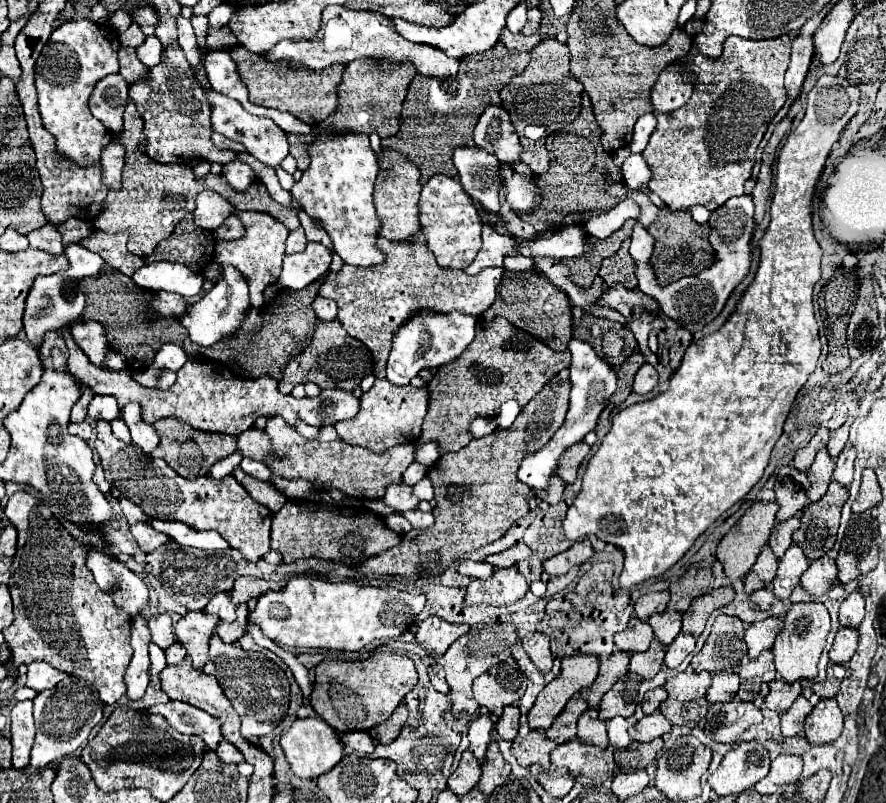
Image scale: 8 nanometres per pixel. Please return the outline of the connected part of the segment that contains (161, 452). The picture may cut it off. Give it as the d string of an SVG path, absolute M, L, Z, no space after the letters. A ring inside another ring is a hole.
M162 418L158 422L154 422L158 434L160 434L160 446L156 450L152 450L154 458L162 458L172 470L176 470L182 478L194 480L198 476L204 476L210 472L210 468L230 456L236 450L236 440L238 436L228 436L228 434L208 434L202 430L194 430L192 426L188 426L182 420L176 418Z

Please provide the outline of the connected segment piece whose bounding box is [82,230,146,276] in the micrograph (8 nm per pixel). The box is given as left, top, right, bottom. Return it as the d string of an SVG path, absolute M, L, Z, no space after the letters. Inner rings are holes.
M92 230L92 234L86 238L82 246L100 254L112 268L120 270L126 276L132 276L146 262L140 256L128 252L126 238L128 238L126 234L104 234L104 232Z

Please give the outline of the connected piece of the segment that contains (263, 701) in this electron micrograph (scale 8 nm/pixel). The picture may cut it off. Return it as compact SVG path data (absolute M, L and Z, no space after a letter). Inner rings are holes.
M216 634L210 638L210 652L208 662L202 668L206 674L216 676L224 694L232 702L234 710L242 718L242 734L244 738L260 738L270 734L280 720L288 714L290 704L290 682L280 666L276 666L268 656L262 652L248 652L236 644L222 642Z

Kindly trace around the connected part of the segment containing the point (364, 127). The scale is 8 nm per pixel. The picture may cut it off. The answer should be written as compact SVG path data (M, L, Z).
M362 58L346 64L344 78L338 86L338 108L318 126L324 130L334 126L340 132L358 132L358 134L376 132L380 138L394 136L400 130L402 102L414 76L416 68L412 62L392 62L392 60L376 62L372 58Z

